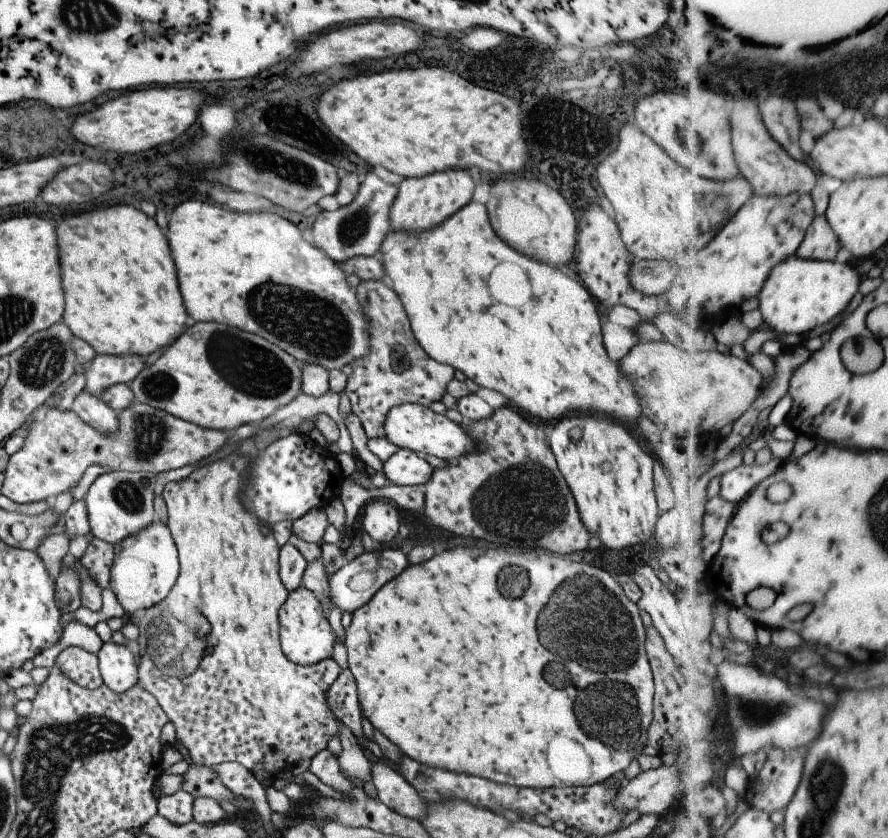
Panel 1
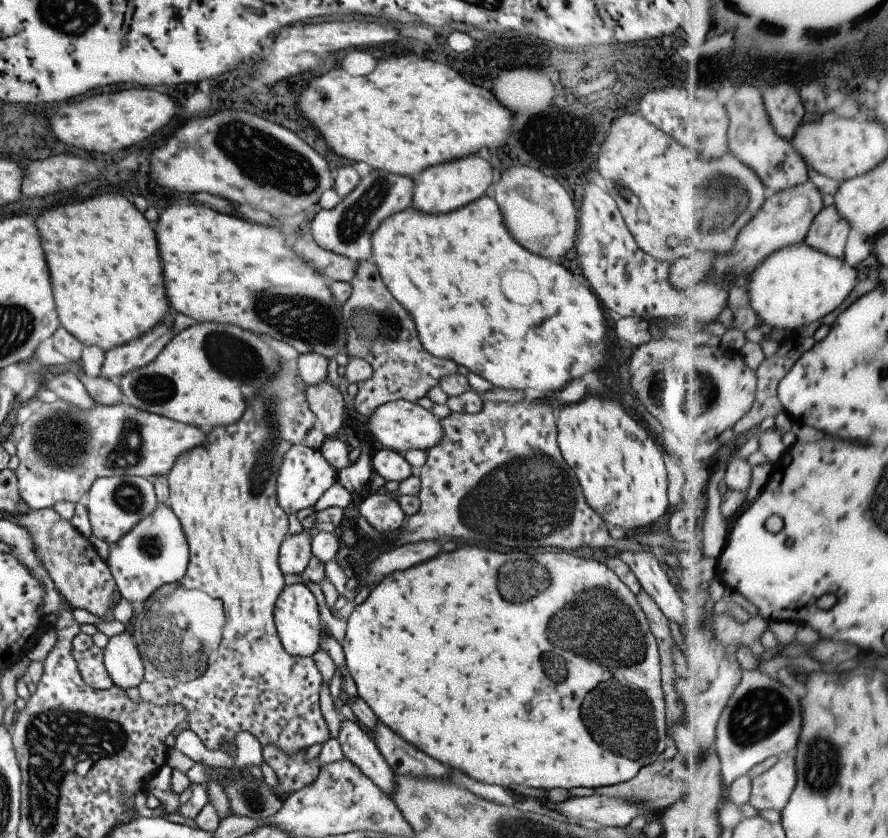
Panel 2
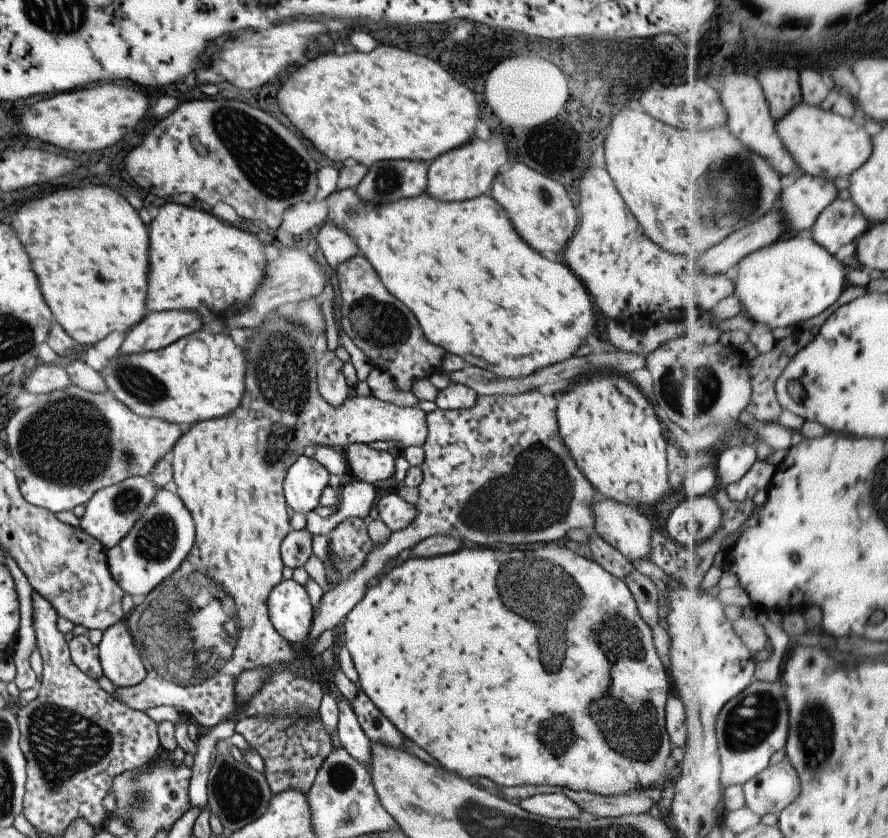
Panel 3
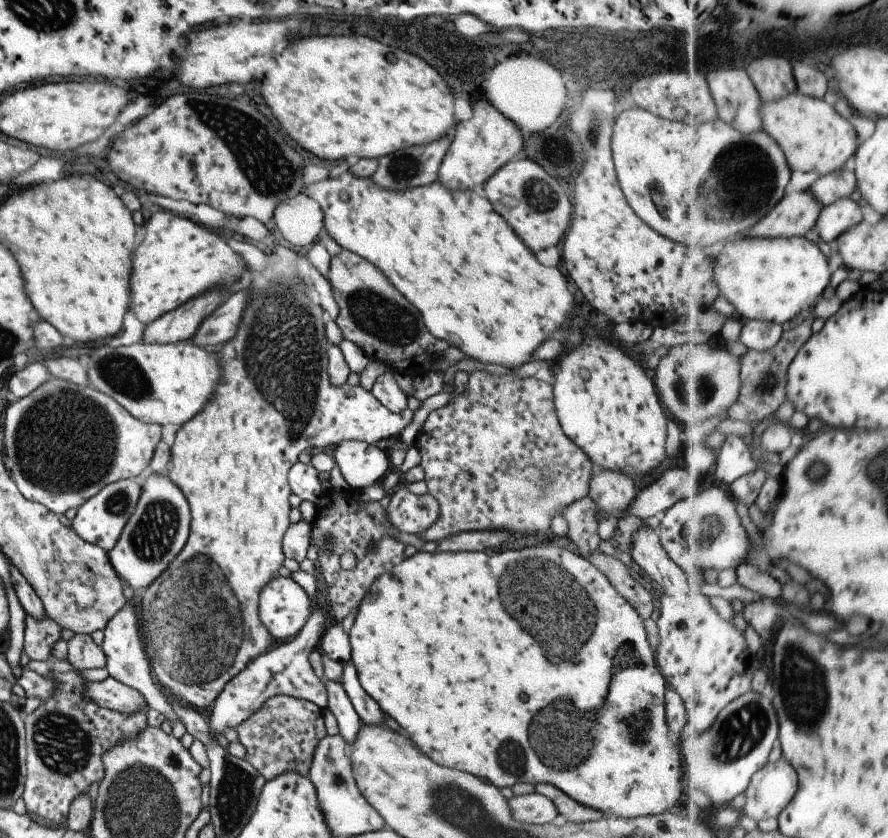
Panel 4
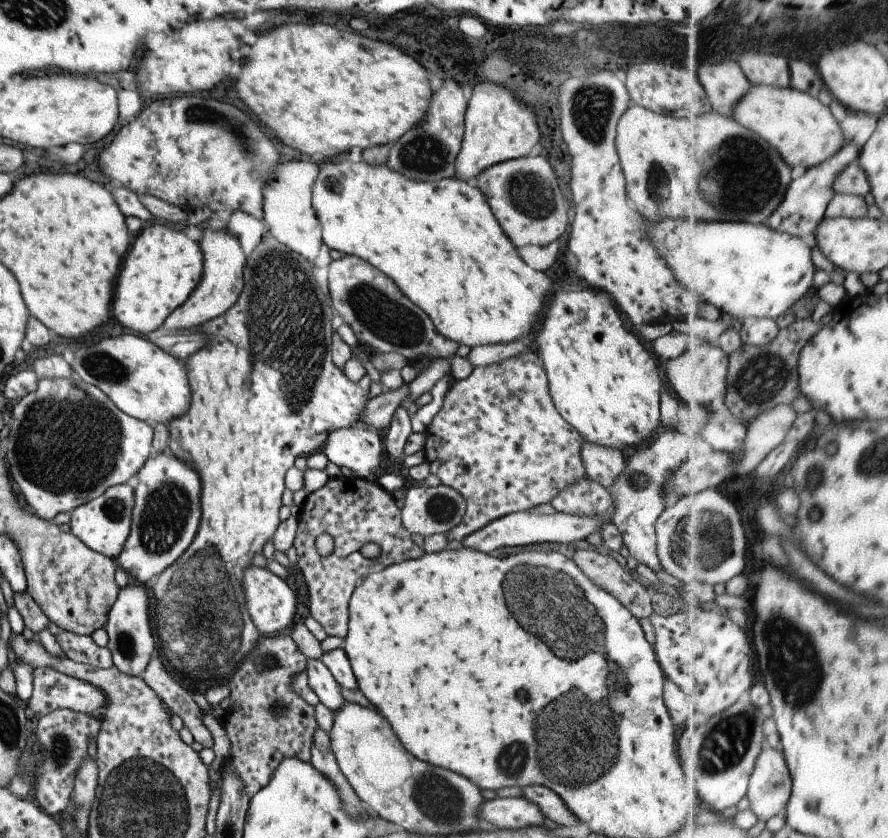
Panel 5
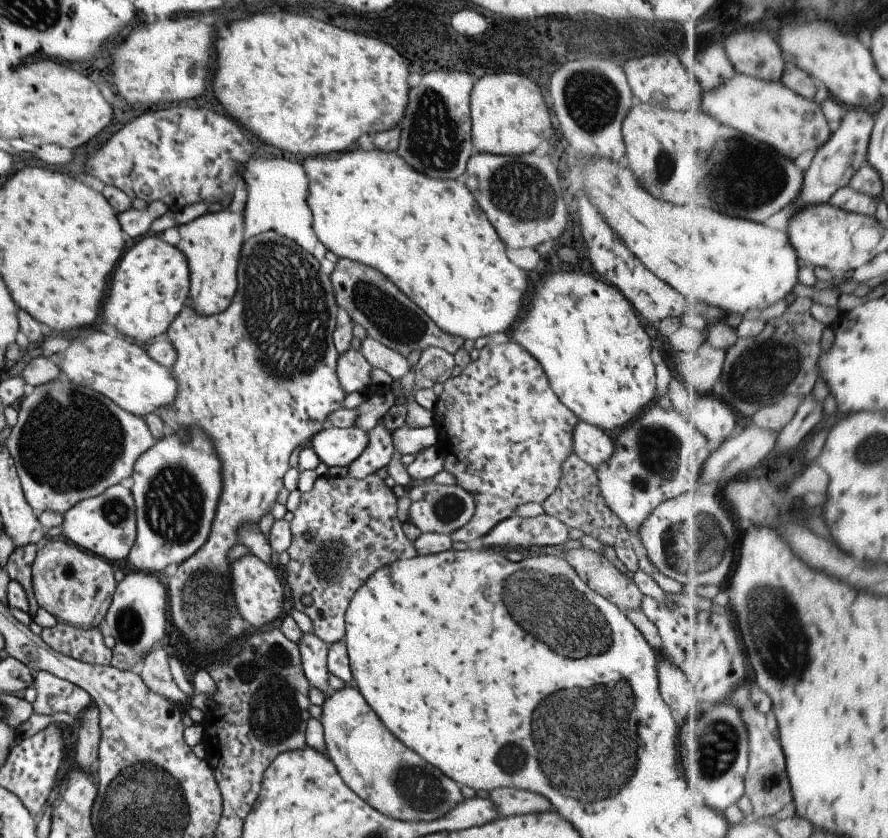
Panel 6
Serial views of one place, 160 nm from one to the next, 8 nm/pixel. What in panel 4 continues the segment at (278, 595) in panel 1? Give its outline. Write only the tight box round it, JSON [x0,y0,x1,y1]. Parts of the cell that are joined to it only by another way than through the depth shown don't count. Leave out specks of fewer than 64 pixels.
[82,242,413,715]

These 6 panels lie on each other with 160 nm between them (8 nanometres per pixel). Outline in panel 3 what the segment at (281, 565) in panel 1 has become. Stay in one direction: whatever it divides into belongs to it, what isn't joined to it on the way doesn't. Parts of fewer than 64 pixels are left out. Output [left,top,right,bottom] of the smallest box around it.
[280,529,312,570]

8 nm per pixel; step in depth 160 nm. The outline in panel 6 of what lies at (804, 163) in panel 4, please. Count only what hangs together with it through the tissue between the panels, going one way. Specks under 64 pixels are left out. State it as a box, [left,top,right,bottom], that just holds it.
[702,73,833,159]

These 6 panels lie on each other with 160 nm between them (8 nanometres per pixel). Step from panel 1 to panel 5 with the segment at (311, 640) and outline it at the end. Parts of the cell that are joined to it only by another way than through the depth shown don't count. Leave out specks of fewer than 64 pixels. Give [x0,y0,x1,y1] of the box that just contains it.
[241,565,295,636]

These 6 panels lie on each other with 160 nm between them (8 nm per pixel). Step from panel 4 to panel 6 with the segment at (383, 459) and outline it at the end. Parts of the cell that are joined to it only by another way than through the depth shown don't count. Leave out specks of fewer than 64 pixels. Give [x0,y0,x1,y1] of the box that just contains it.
[309,426,366,467]

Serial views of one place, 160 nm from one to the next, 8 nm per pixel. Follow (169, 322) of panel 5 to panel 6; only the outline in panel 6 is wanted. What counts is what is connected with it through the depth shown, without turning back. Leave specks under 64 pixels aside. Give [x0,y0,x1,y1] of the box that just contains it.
[174,204,243,315]

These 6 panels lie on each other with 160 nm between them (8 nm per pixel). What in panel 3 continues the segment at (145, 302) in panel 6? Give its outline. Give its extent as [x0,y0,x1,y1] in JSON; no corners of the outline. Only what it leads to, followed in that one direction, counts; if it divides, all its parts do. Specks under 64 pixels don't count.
[146,203,265,320]

